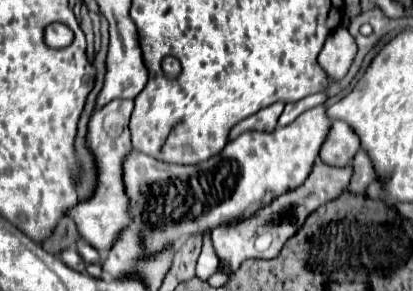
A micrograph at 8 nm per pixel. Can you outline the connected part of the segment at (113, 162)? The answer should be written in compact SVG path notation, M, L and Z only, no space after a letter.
M113 100L113 102L105 104L103 108L95 110L95 114L89 122L87 144L89 144L91 152L97 156L99 186L91 200L79 202L73 210L69 210L69 216L77 222L77 228L79 228L79 234L83 236L83 240L87 240L103 256L117 242L119 234L131 224L129 196L125 194L125 182L123 182L123 162L133 150L131 136L129 136L131 112L133 112L133 100Z

